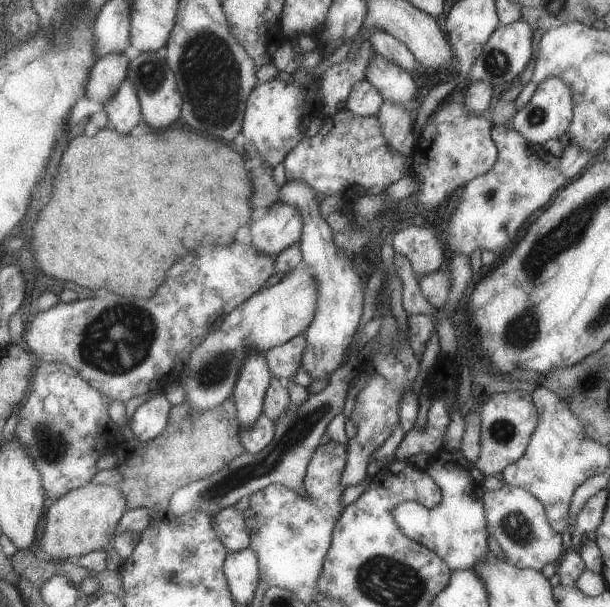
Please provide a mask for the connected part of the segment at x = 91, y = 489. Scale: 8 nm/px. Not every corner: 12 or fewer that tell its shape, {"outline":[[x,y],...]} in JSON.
{"outline":[[88,482],[49,506],[40,546],[54,562],[108,553],[128,511],[119,487]]}

